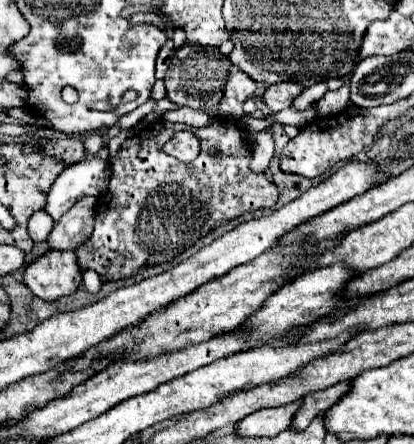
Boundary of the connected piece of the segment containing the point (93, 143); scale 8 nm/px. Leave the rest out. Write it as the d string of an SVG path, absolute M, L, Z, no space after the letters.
M93 132L89 138L85 138L85 150L87 150L87 154L97 154L99 150L101 150L101 144L103 144L103 140L101 140L101 134L99 132Z

